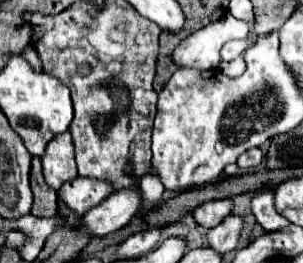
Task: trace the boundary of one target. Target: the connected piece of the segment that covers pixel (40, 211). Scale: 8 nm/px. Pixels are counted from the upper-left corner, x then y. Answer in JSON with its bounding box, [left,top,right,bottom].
[30,157,56,217]

